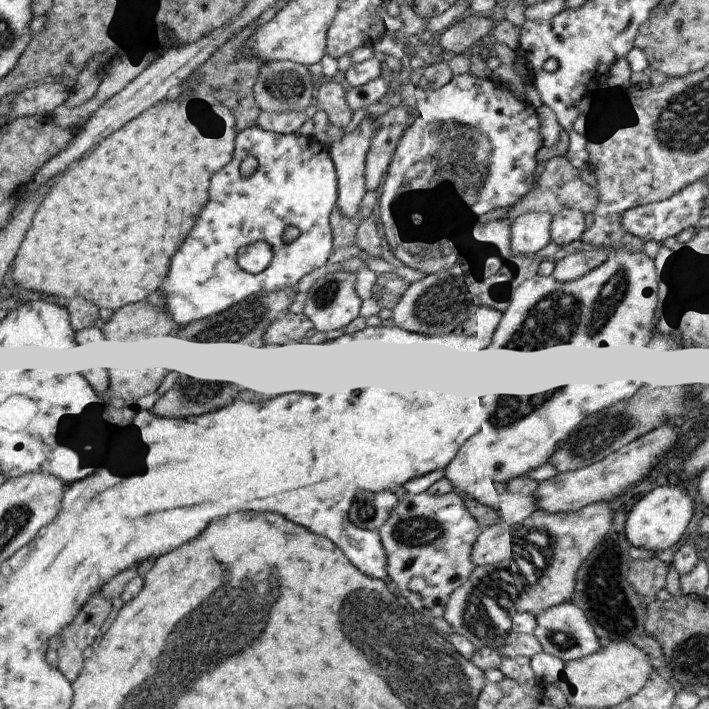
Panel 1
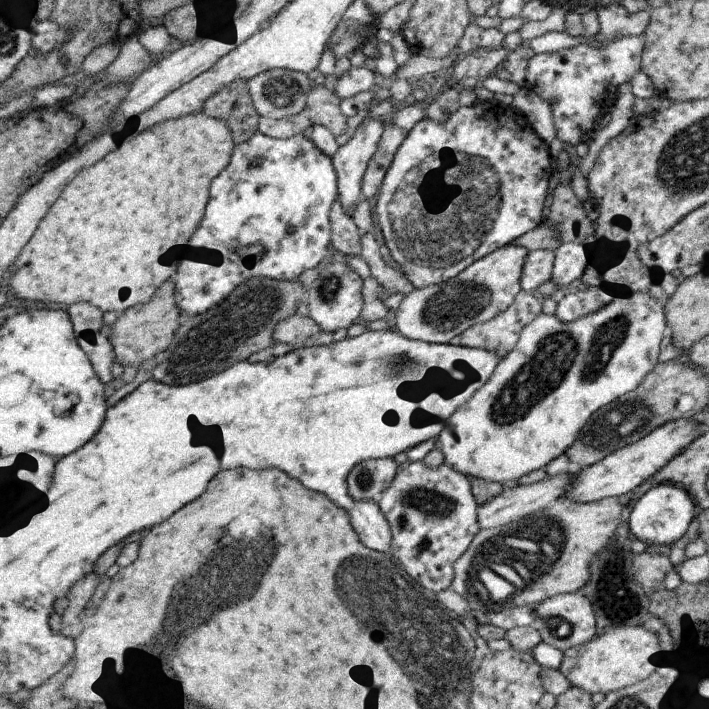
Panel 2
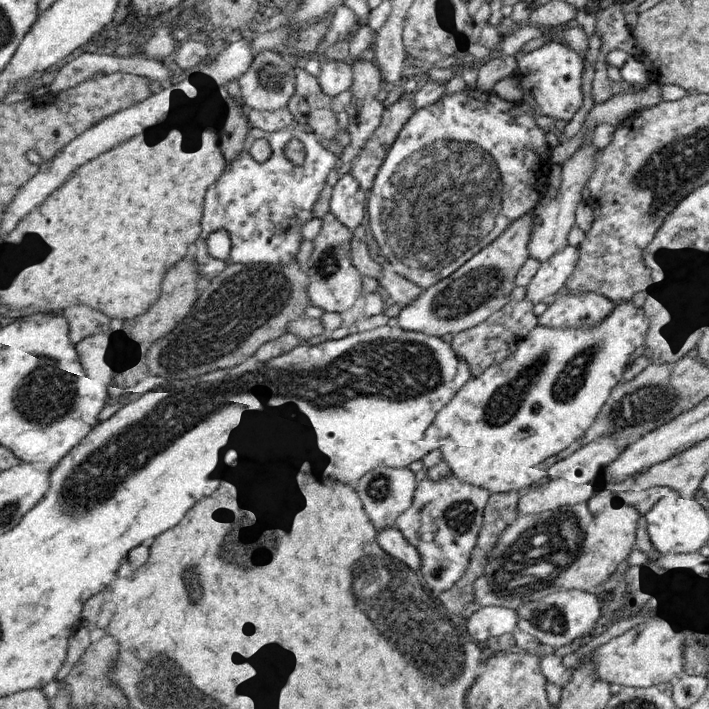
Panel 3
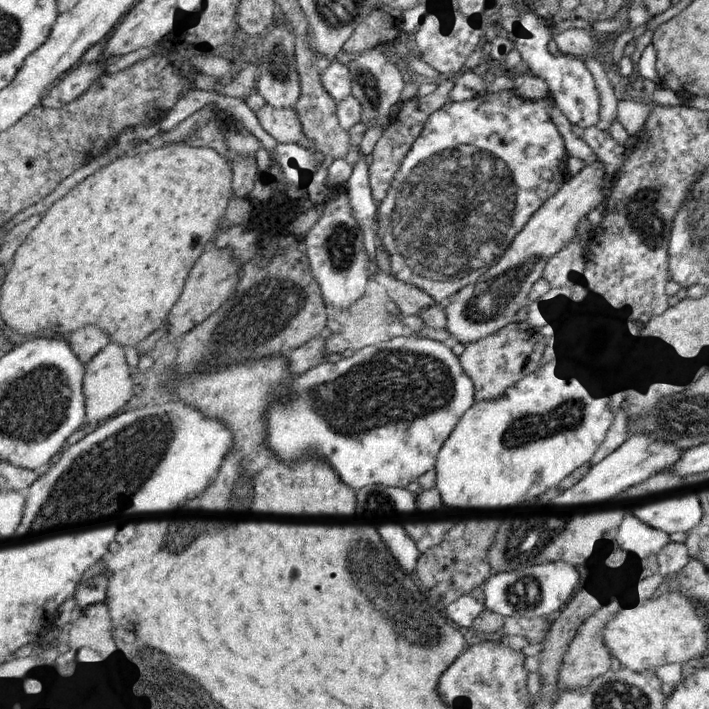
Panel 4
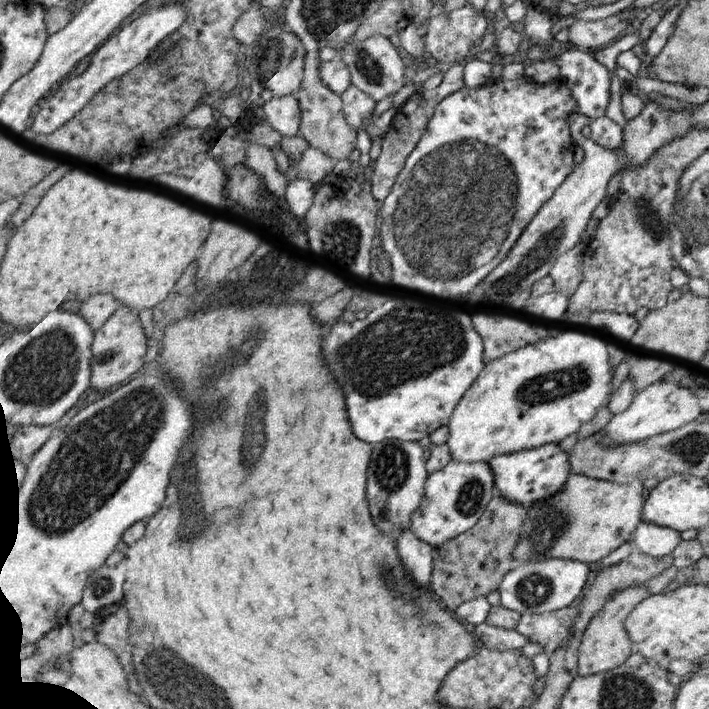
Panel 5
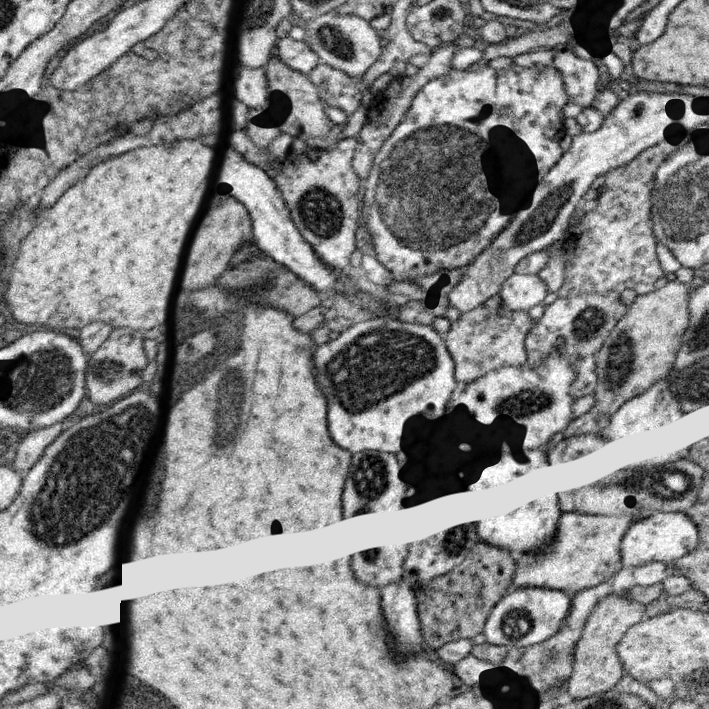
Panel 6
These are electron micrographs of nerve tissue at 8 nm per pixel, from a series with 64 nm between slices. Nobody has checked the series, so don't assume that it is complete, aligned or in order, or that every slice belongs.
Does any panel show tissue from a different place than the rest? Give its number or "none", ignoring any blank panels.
none

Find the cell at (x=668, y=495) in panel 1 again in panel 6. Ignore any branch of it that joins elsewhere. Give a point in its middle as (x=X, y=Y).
(x=666, y=536)

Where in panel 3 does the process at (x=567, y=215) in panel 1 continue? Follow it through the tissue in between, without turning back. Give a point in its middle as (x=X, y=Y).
(x=552, y=278)

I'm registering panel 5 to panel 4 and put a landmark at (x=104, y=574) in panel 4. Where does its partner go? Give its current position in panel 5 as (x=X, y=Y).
(x=117, y=574)

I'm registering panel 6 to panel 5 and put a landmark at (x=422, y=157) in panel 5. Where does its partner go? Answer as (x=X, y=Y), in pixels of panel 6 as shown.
(x=403, y=138)

